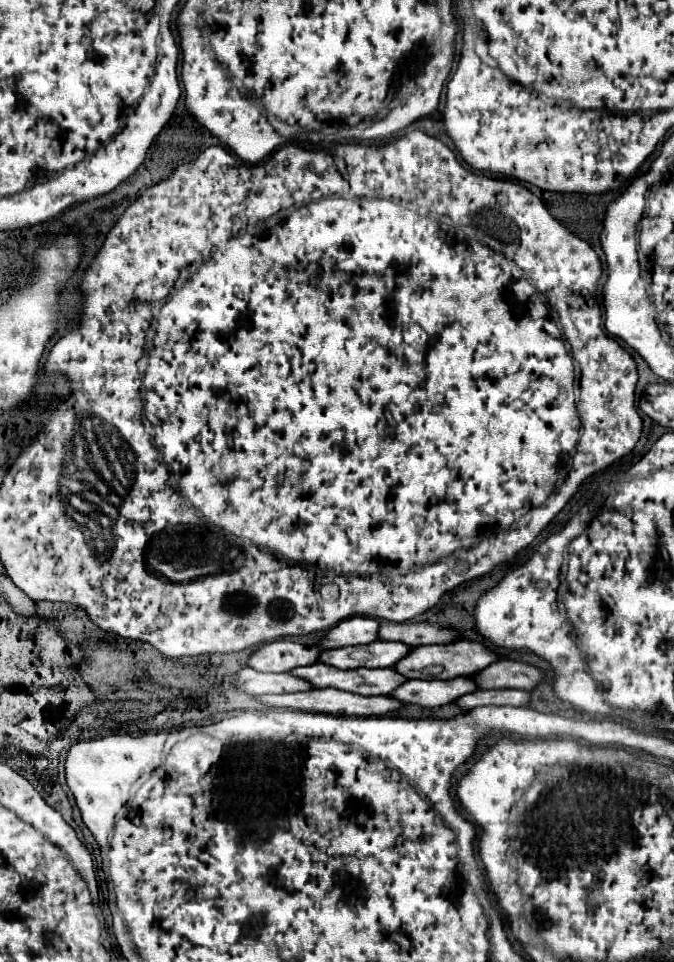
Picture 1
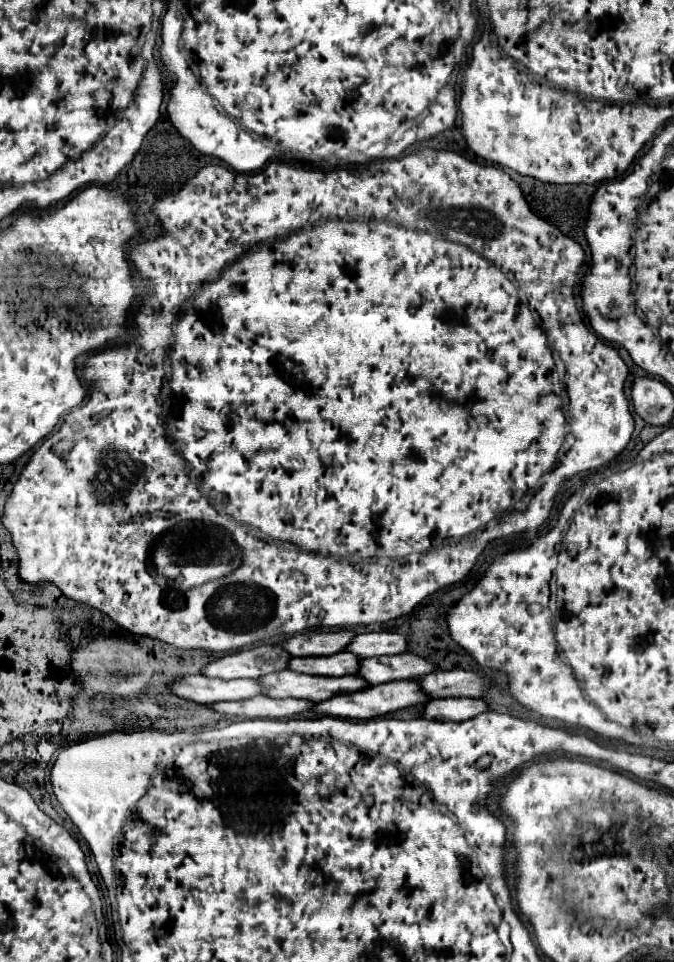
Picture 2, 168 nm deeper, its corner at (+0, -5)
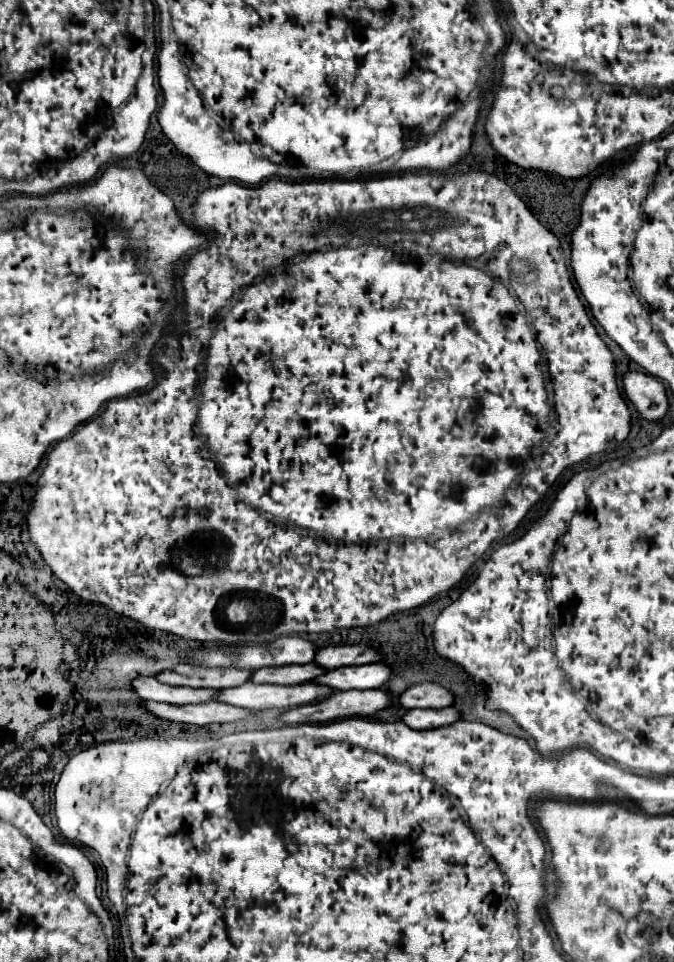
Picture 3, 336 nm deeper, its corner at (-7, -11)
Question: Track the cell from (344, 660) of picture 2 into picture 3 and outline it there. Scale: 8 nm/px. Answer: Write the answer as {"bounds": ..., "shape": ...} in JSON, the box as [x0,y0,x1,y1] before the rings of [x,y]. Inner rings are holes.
{"bounds":[252,663,326,685],"shape":[[[316,663],[306,665],[282,665],[282,667],[268,667],[268,669],[256,669],[252,675],[254,683],[278,683],[278,685],[298,685],[308,683],[320,675],[324,675],[326,669]]]}

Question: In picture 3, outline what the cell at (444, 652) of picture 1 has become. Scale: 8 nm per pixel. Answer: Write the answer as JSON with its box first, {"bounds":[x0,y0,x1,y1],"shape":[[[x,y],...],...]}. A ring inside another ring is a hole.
{"bounds":[316,663,394,691],"shape":[[[372,663],[360,667],[340,667],[332,669],[322,677],[316,677],[316,683],[328,685],[336,691],[348,689],[380,689],[394,677],[394,671],[386,663]]]}

